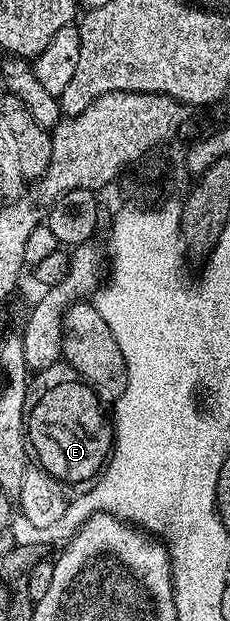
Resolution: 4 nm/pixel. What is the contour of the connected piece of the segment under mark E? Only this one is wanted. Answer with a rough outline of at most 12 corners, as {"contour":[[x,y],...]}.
{"contour":[[60,379],[26,413],[40,468],[95,478],[114,425],[92,386]]}

